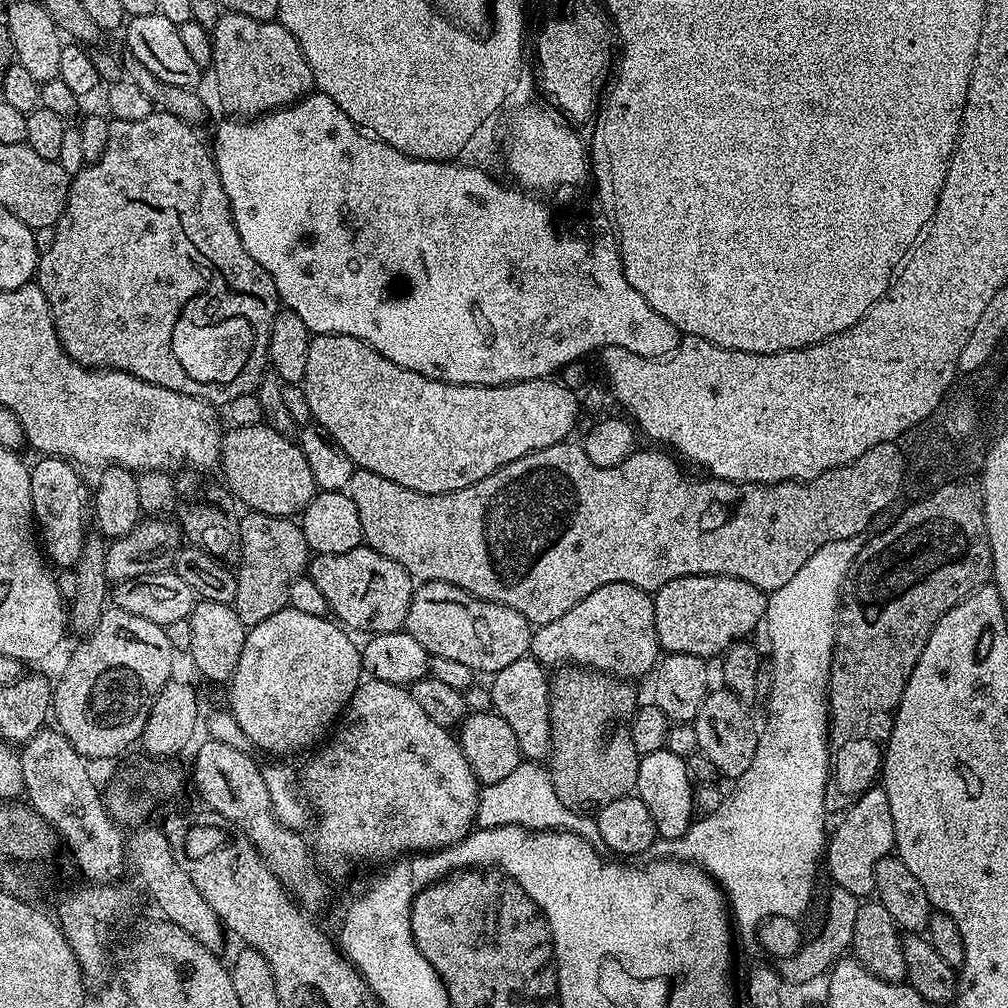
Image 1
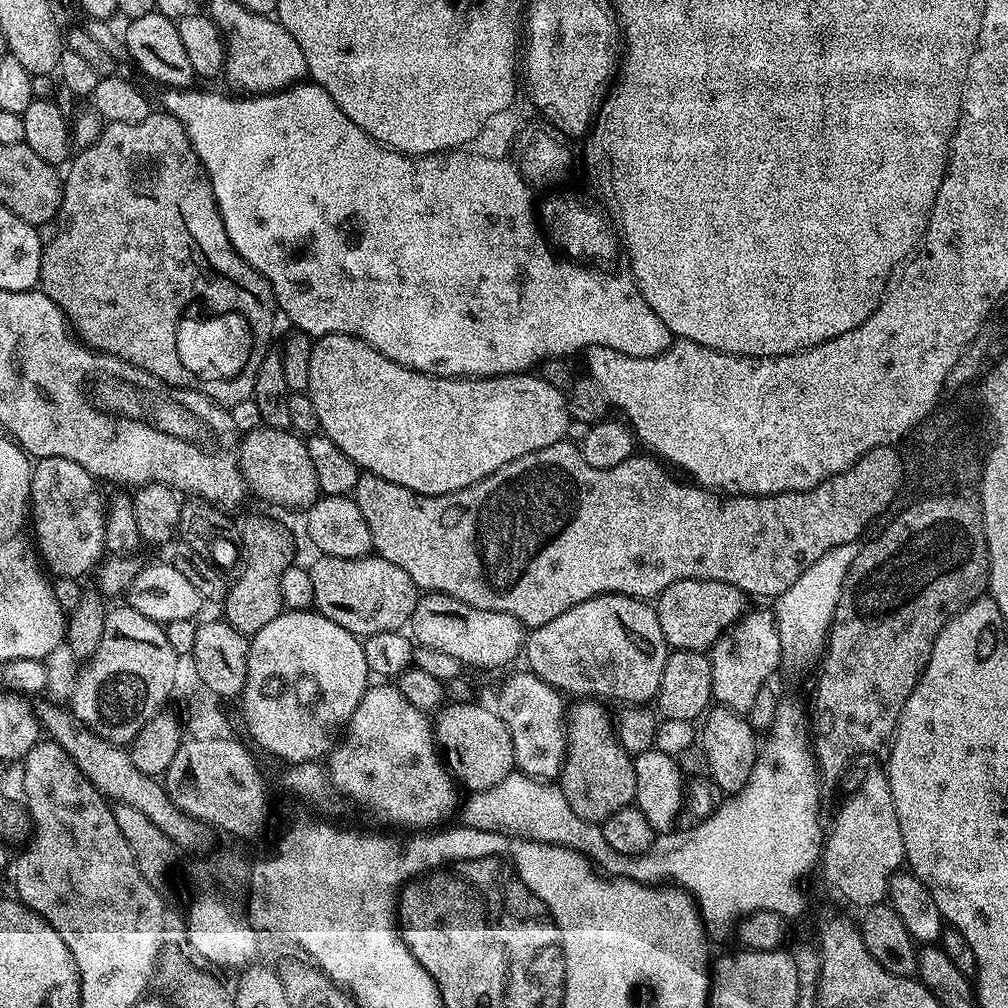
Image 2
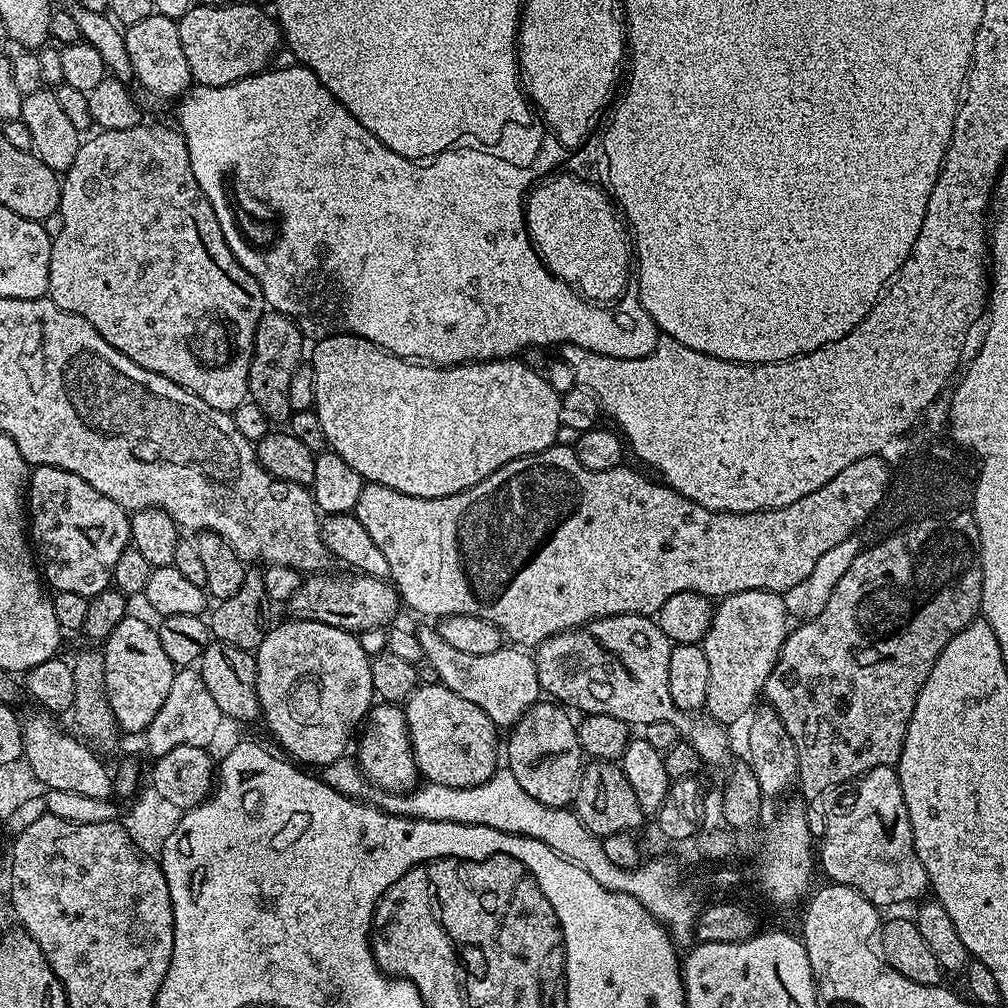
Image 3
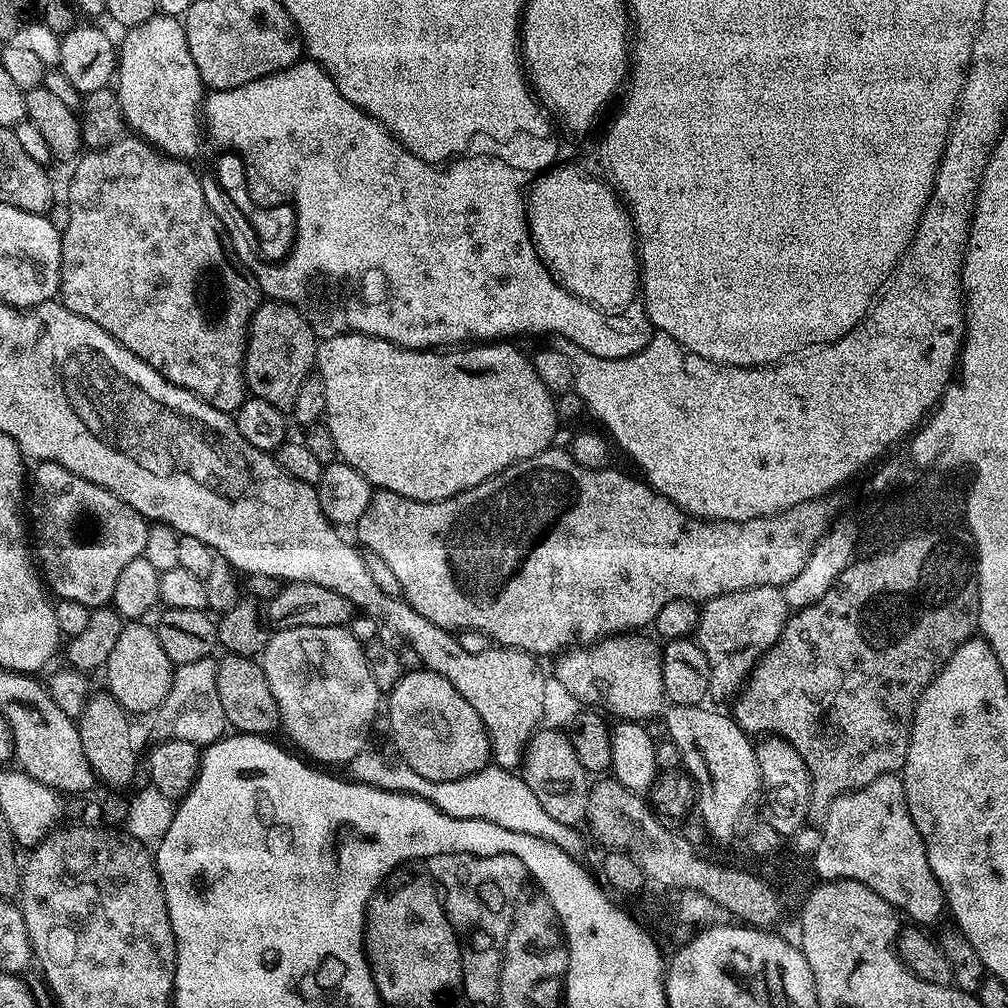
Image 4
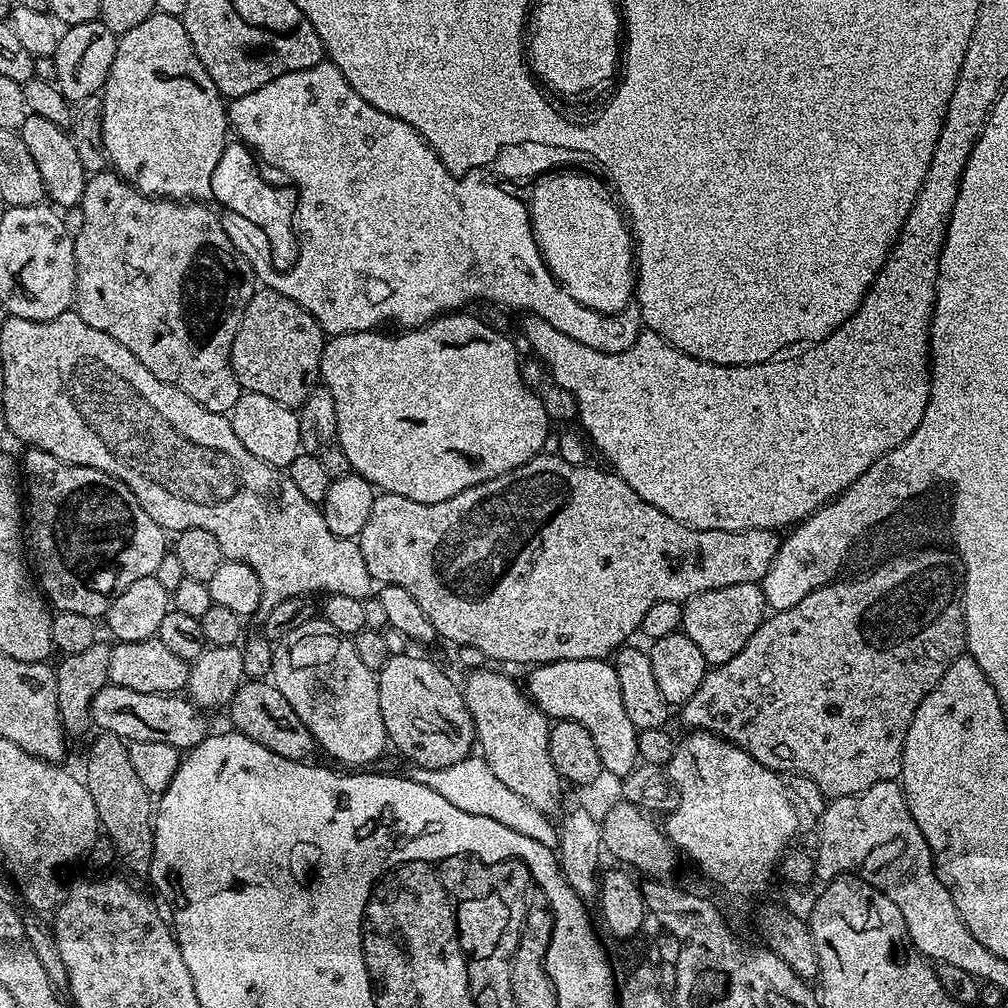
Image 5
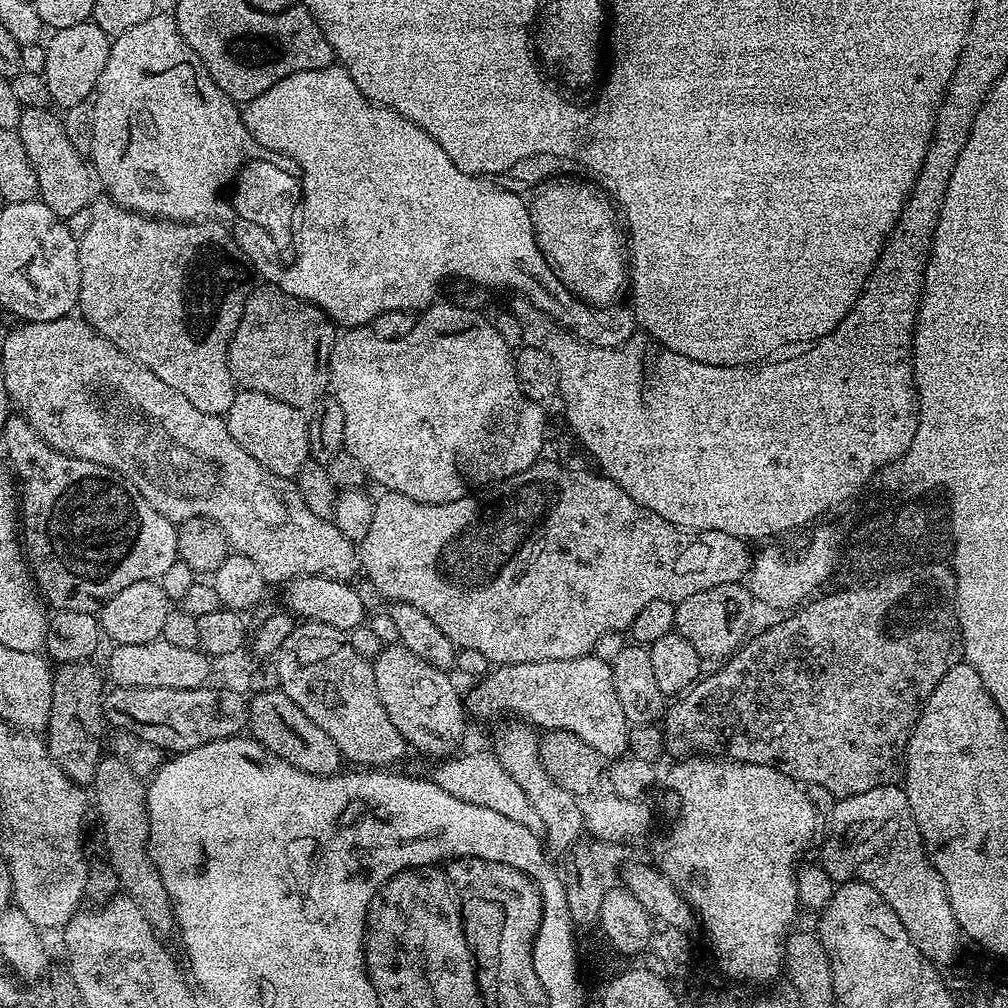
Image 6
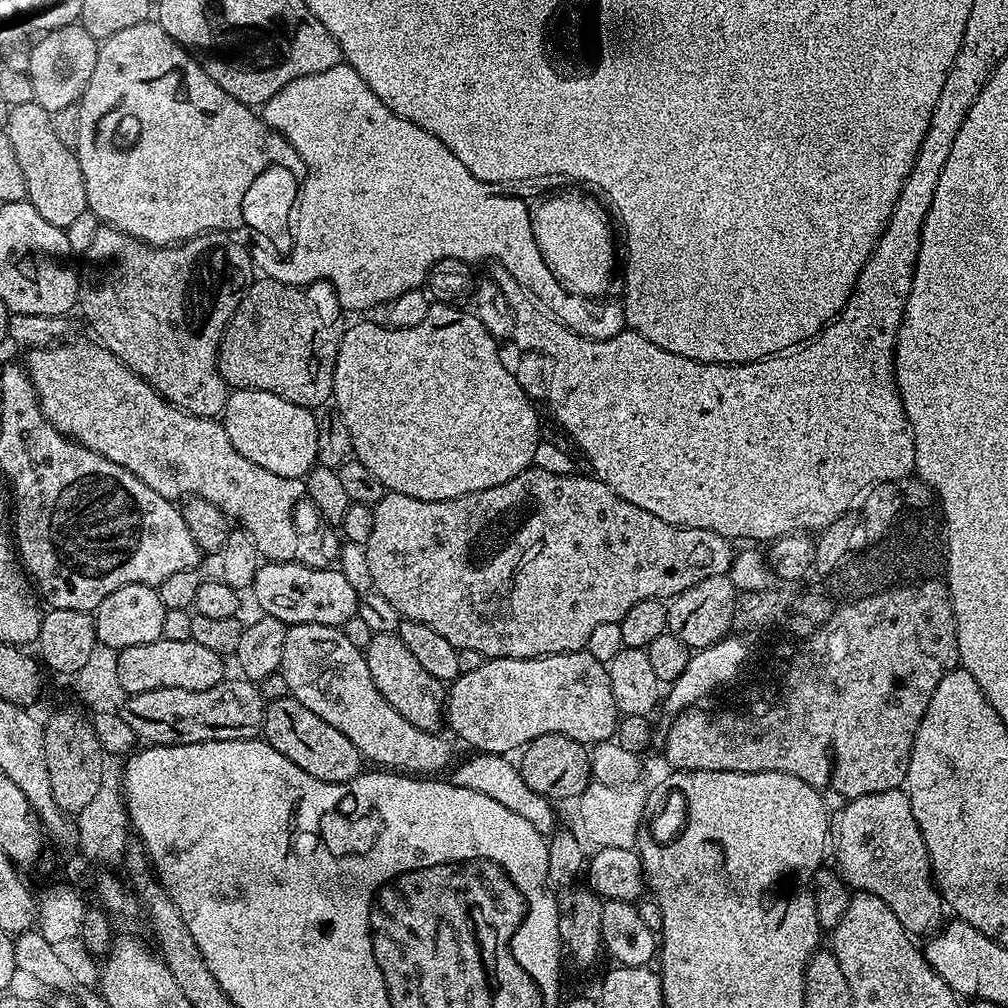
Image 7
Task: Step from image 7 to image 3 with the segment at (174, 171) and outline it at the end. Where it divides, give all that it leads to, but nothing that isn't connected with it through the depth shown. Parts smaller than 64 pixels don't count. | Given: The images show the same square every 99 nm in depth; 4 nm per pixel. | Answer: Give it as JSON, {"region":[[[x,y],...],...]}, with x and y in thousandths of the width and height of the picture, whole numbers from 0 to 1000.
{"region":[[[152,14],[141,22],[126,25],[123,32],[125,54],[129,54],[132,76],[147,91],[163,99],[174,100],[183,94],[191,82],[185,54],[181,54],[181,38],[177,38],[177,23],[167,17]]]}

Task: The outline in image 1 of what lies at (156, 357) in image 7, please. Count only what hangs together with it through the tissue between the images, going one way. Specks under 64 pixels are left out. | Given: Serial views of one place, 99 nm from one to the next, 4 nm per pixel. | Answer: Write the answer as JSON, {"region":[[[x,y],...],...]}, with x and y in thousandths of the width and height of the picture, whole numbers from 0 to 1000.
{"region":[[[153,109],[141,120],[121,120],[112,118],[109,122],[109,141],[105,141],[105,149],[101,157],[83,165],[79,172],[70,176],[67,184],[67,203],[63,205],[63,212],[56,221],[54,240],[49,248],[39,255],[36,263],[35,281],[40,283],[42,292],[48,301],[48,309],[52,311],[52,318],[56,324],[56,330],[60,336],[60,342],[69,351],[77,361],[83,361],[87,365],[115,365],[125,371],[133,371],[133,375],[141,375],[141,379],[147,379],[151,375],[151,331],[149,327],[155,325],[155,308],[161,306],[159,313],[173,313],[173,331],[177,335],[177,341],[190,353],[202,355],[202,361],[190,361],[190,371],[196,373],[198,381],[212,379],[220,383],[220,375],[228,375],[228,369],[236,369],[238,361],[244,361],[248,355],[248,349],[254,347],[254,353],[248,355],[250,365],[245,373],[254,373],[261,377],[264,372],[266,336],[270,320],[274,311],[280,302],[280,295],[274,291],[272,276],[264,272],[260,264],[256,264],[254,254],[244,252],[244,244],[240,244],[240,236],[236,236],[236,228],[230,219],[228,200],[224,196],[224,188],[220,188],[218,174],[214,168],[214,160],[210,157],[207,144],[202,143],[194,136],[195,129],[189,122],[181,120],[173,113],[160,109]]]}

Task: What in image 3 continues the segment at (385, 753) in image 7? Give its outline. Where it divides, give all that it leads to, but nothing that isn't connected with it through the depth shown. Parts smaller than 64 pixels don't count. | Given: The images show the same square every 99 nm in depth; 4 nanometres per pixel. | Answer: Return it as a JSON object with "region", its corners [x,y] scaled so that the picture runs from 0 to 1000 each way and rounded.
{"region":[[[286,613],[283,614],[283,616],[283,619],[278,619],[275,623],[270,624],[267,622],[265,626],[263,626],[262,635],[254,642],[252,648],[254,652],[254,684],[256,685],[260,714],[261,717],[266,717],[266,722],[270,725],[271,732],[283,742],[281,745],[285,747],[291,755],[297,756],[299,759],[314,758],[314,760],[320,760],[327,756],[331,756],[334,752],[342,749],[342,747],[346,745],[345,737],[347,737],[348,734],[350,737],[351,734],[349,722],[356,723],[358,719],[360,719],[367,703],[370,701],[371,688],[368,679],[369,656],[359,645],[356,634],[354,634],[350,628],[342,625],[342,623],[323,621],[319,617],[312,617],[311,615],[292,615]]]}

